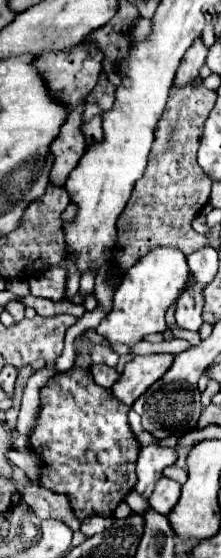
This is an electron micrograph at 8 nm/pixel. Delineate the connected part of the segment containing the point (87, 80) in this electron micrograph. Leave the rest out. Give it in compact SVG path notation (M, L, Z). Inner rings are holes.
M82 41L72 49L60 49L60 53L42 53L40 57L36 57L34 65L46 79L50 93L58 101L68 105L68 109L74 109L80 103L80 99L86 97L92 91L92 87L98 83L102 69L102 53L100 49L96 49L96 45L84 45Z

